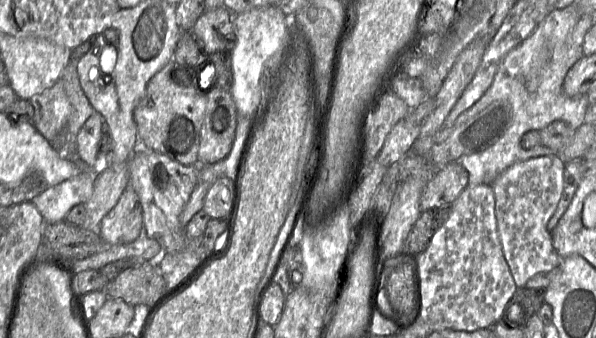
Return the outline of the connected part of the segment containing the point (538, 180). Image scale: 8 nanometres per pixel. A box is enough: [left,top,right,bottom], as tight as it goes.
[493,157,565,288]

